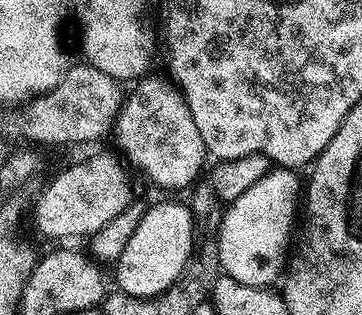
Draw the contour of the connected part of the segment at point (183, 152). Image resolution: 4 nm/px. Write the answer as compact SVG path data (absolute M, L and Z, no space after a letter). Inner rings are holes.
M141 79L121 103L114 125L115 135L120 135L120 148L150 183L160 188L191 189L201 179L200 171L206 161L202 134L198 134L198 126L194 126L194 118L190 118L188 104L179 87L167 79L148 79Z

